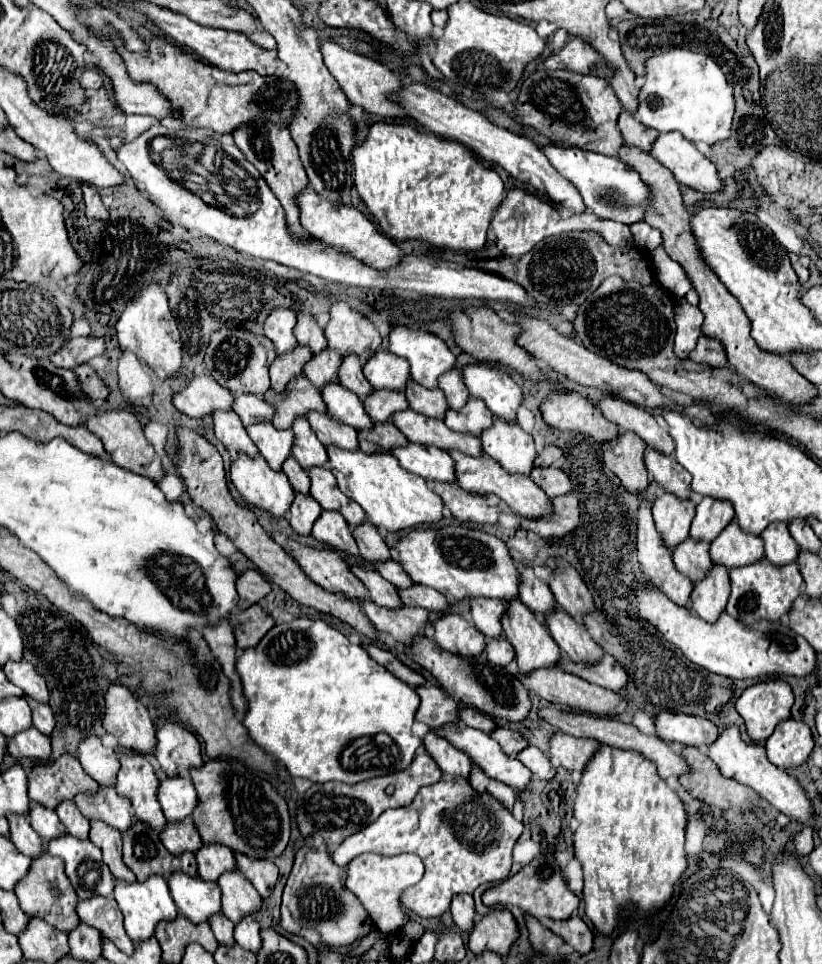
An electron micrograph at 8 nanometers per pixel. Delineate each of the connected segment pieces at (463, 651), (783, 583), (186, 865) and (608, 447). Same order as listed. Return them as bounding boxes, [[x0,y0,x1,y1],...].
[[432,612,486,656],[726,558,802,624],[122,818,198,882],[602,432,648,494]]

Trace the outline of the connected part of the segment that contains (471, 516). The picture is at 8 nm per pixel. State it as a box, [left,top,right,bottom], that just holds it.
[434,482,507,524]

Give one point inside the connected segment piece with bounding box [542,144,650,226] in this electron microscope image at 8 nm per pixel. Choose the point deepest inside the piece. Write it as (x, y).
(611, 189)

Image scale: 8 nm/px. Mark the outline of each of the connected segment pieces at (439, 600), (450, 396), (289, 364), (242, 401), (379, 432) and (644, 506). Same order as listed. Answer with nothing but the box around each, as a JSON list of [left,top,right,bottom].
[[398,584,448,612],[438,368,468,410],[270,346,312,392],[232,394,274,426],[358,422,408,454],[636,500,692,606]]

